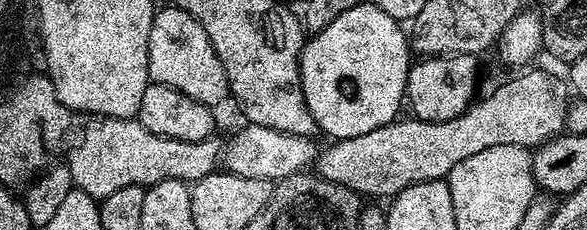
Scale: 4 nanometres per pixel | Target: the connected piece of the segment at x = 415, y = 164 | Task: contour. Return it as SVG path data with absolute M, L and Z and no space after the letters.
M530 68L521 71L518 77L505 81L490 97L474 100L463 115L455 119L447 119L443 123L431 123L416 119L398 119L389 125L375 127L375 131L367 131L367 135L355 135L342 141L334 140L329 146L318 152L315 162L316 176L327 179L331 183L339 183L359 195L369 199L392 199L407 187L420 181L440 181L448 178L449 172L463 159L471 159L471 155L479 155L479 151L487 151L487 147L500 145L523 145L536 147L558 136L565 128L566 86L556 81L549 73L541 69Z

